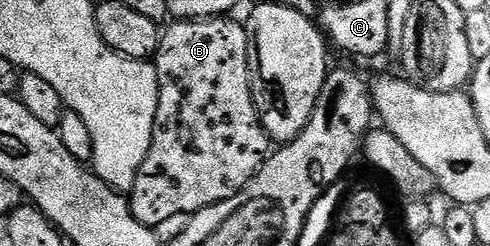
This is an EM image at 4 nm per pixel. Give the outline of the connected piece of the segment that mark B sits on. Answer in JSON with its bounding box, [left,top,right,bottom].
[130,17,274,229]

